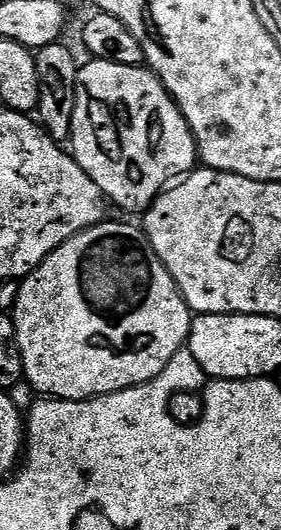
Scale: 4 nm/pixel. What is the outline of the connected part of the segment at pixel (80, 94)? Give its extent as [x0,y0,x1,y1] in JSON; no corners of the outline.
[71,59,198,210]

